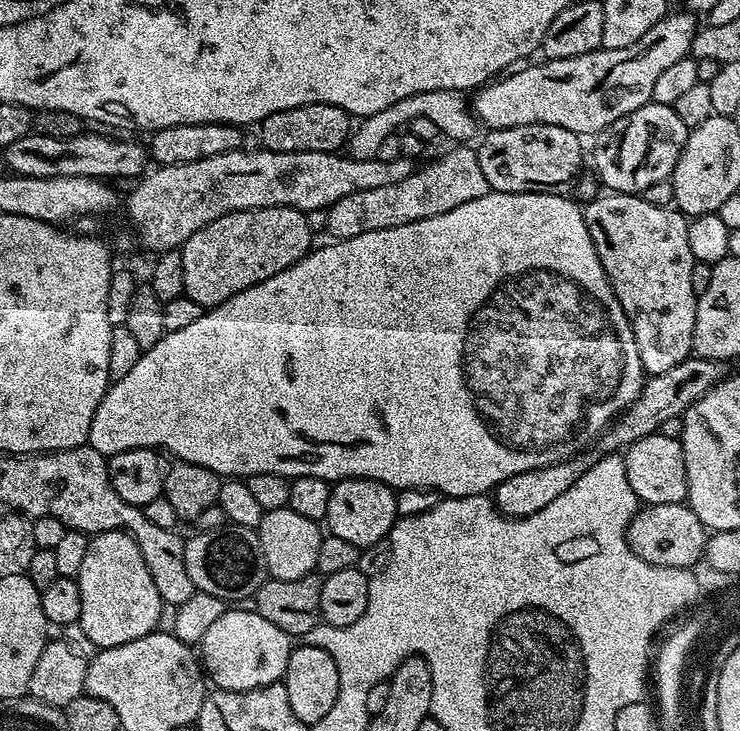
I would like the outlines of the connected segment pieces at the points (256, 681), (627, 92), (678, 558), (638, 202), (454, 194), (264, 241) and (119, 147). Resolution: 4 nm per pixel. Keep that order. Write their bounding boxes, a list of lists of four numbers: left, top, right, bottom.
[[198,608,292,692],[474,11,698,134],[628,503,706,569],[582,192,697,376],[326,146,490,241],[179,208,313,309],[2,130,150,178]]

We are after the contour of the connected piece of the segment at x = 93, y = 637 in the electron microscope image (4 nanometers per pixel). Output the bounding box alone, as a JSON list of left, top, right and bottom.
[78,532,166,649]

